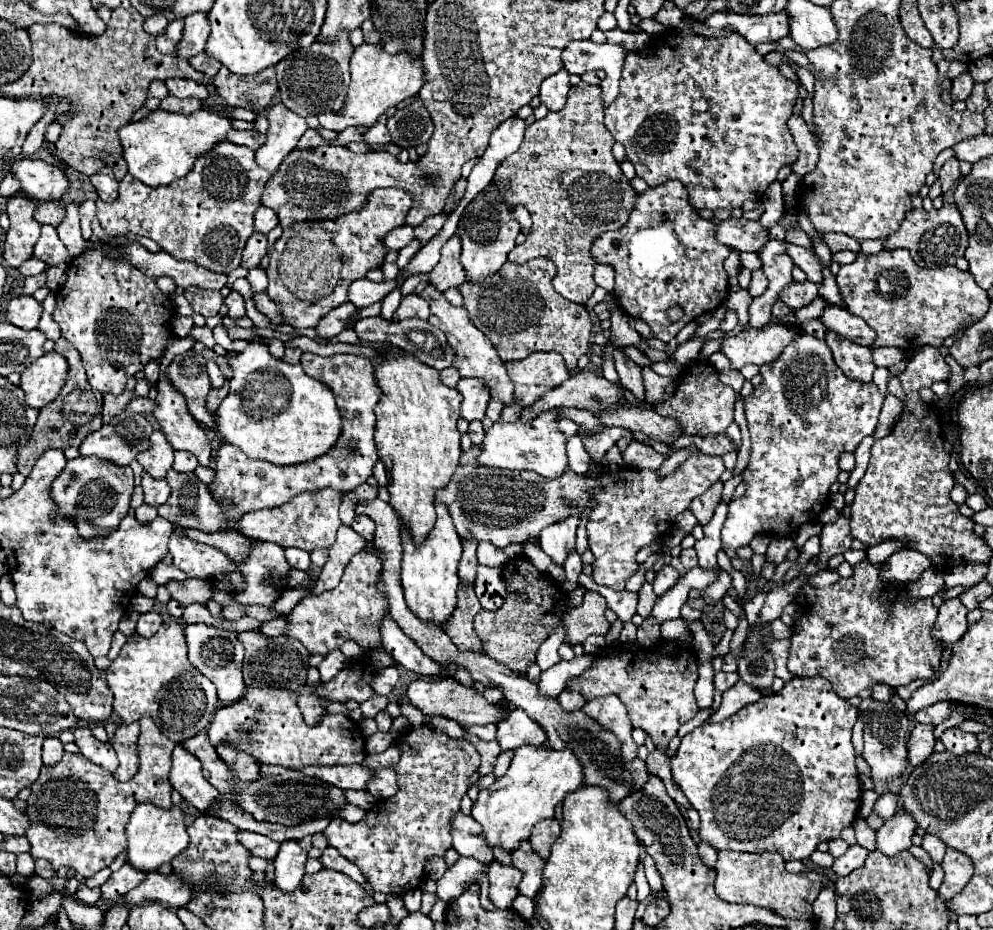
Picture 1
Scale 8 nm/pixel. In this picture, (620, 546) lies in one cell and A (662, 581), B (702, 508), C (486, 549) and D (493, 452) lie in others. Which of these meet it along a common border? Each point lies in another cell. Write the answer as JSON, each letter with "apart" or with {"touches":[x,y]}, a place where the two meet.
{"A":"apart","B":{"touches":[703,492]},"C":{"touches":[491,544]},"D":{"touches":[485,465]}}

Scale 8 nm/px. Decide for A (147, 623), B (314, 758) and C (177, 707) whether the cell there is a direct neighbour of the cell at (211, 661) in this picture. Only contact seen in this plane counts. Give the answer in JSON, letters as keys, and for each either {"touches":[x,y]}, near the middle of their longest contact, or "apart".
{"A":"apart","B":{"touches":[235,701]},"C":{"touches":[208,679]}}

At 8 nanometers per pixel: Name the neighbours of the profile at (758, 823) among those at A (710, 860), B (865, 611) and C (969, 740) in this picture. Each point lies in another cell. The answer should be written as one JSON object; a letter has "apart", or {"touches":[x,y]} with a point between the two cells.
{"A":{"touches":[710,845]},"B":{"touches":[826,681]},"C":"apart"}

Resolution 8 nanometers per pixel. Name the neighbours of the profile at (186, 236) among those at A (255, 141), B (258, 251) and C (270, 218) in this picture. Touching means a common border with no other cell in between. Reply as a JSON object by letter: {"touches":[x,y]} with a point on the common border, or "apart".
{"A":{"touches":[240,144]},"B":{"touches":[244,246]},"C":{"touches":[253,217]}}

